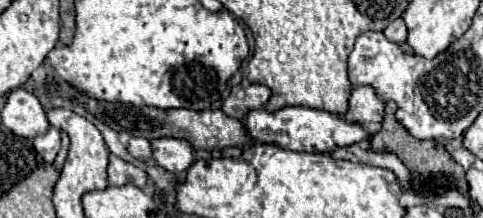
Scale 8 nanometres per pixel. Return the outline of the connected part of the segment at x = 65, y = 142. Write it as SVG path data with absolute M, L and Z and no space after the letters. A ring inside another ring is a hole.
M61 131L61 141L62 145L60 151L53 163L54 167L56 167L56 169L58 169L59 171L62 169L64 162L67 158L69 145L70 145L69 137L64 131Z

